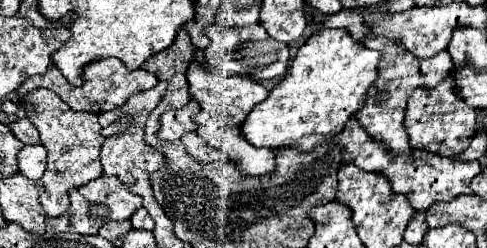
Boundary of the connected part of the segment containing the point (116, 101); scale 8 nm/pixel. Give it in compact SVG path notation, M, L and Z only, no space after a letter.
M98 59L96 63L88 63L88 67L84 67L82 75L84 75L84 85L76 87L64 79L64 75L60 73L60 69L56 65L50 65L44 75L28 77L28 81L22 83L22 87L16 93L22 97L36 87L46 87L46 89L52 89L74 111L92 111L92 113L102 111L104 113L104 111L112 111L112 109L120 107L130 95L144 91L144 89L152 89L158 83L154 73L146 71L144 67L140 67L136 71L128 71L128 67L124 67L124 63L120 63L120 59Z

